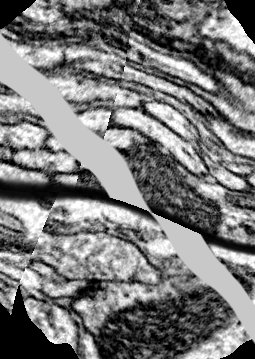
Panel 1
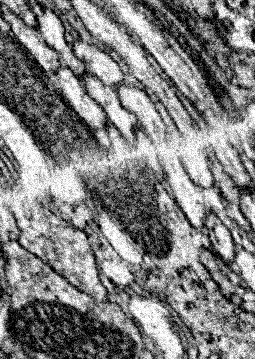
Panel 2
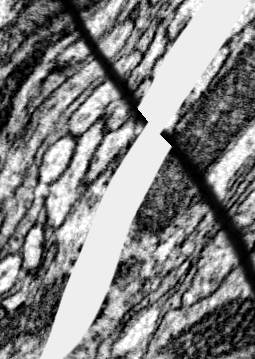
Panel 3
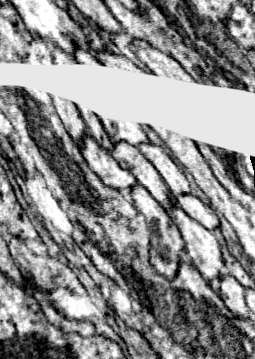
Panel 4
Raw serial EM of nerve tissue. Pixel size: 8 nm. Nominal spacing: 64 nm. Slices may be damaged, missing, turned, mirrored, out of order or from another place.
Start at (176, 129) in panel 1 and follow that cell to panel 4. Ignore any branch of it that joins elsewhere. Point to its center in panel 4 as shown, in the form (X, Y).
(201, 212)

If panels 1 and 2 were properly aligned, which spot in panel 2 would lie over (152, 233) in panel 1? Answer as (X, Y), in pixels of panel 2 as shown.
(117, 259)

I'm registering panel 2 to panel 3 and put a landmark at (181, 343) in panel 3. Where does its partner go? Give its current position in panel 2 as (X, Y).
(106, 341)

